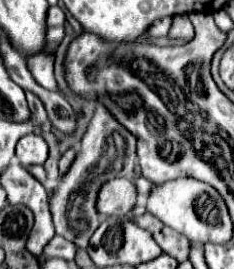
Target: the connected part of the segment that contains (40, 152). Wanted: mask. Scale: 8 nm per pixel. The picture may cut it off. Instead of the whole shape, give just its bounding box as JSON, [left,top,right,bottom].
[17,133,47,167]

